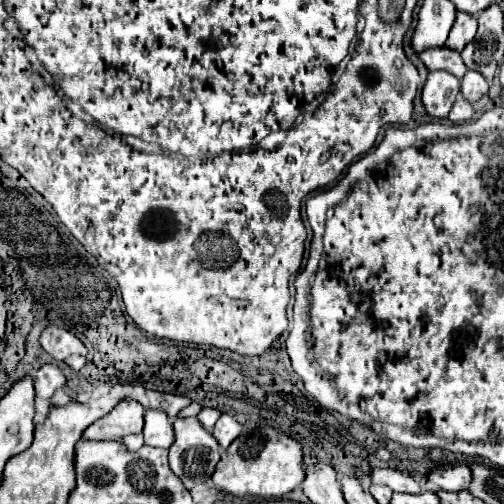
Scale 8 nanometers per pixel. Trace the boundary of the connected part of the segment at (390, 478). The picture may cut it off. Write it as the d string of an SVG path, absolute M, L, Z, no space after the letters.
M374 468L370 474L372 484L384 484L390 486L394 492L406 492L406 494L418 494L420 486L418 482L400 470L392 470L392 468Z

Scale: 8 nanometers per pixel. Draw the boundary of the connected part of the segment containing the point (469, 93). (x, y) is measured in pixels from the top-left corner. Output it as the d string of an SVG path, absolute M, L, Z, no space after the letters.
M466 72L464 80L460 82L460 92L468 102L476 102L488 92L488 82L484 76L478 76L478 72Z

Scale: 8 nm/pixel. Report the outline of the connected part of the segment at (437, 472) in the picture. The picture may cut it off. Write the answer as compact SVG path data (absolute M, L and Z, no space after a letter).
M434 466L428 470L428 480L440 490L458 492L468 488L468 480L472 480L472 474L468 466Z

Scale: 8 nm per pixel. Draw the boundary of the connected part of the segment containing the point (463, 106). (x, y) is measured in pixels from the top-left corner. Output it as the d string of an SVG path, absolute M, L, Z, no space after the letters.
M458 96L458 100L454 102L454 106L452 106L450 114L448 114L450 122L466 122L466 120L472 120L472 116L474 116L472 104L468 104L462 96Z

